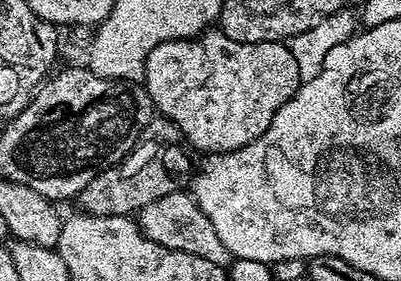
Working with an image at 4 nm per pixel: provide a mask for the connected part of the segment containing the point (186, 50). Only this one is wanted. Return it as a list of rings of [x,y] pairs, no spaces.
[[[210,29],[201,37],[164,41],[146,58],[142,79],[155,112],[182,132],[183,140],[195,152],[235,151],[260,137],[272,125],[272,117],[298,90],[300,76],[296,57],[285,42],[241,43],[232,41],[221,29]]]

